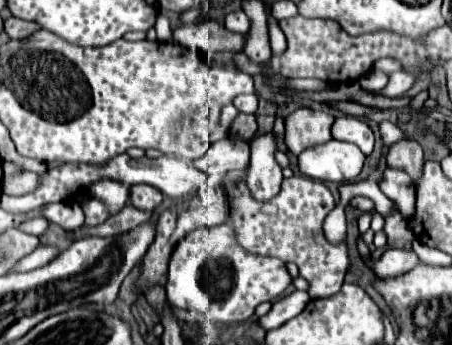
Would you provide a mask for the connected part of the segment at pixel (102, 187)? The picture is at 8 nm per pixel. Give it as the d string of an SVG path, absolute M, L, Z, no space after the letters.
M101 178L93 184L89 184L87 188L89 196L97 196L103 198L103 202L107 202L107 206L111 206L111 210L119 210L123 208L123 204L129 200L131 194L131 186L119 180L111 180L111 178Z

